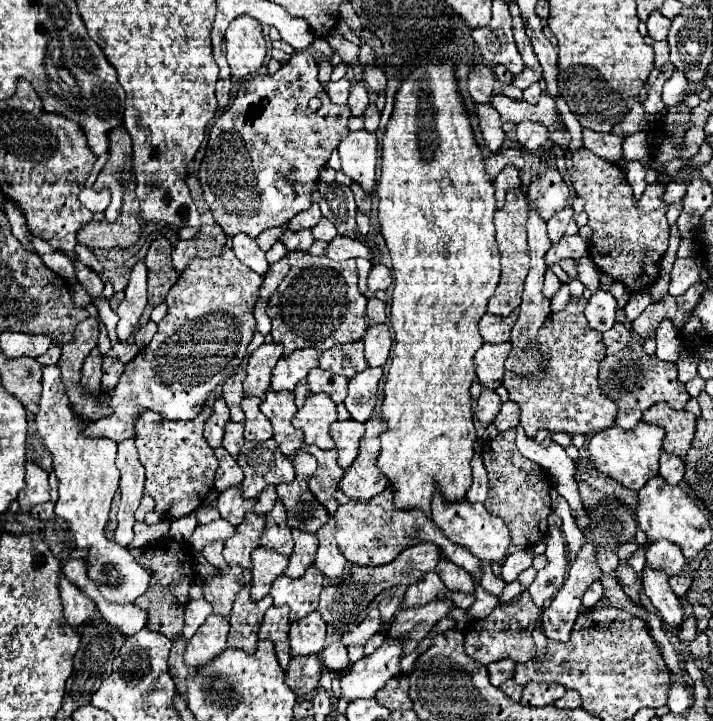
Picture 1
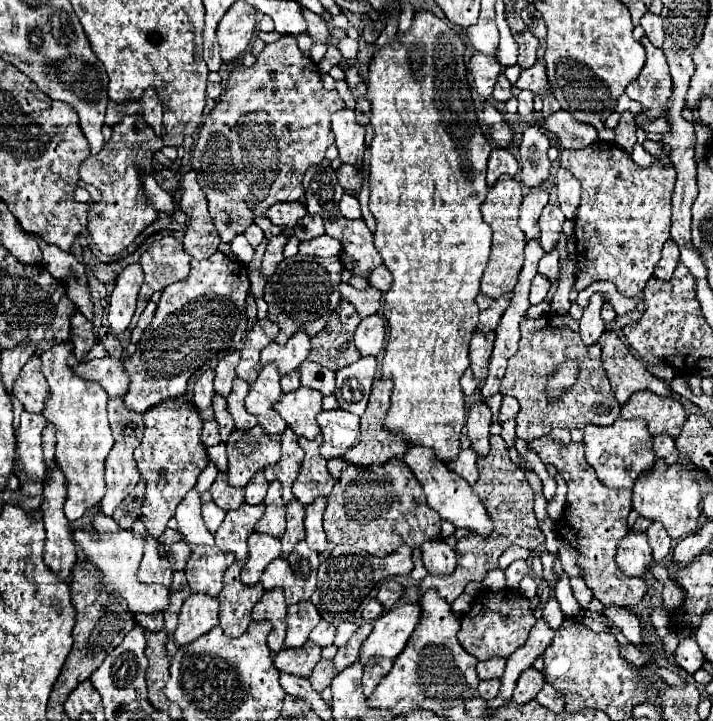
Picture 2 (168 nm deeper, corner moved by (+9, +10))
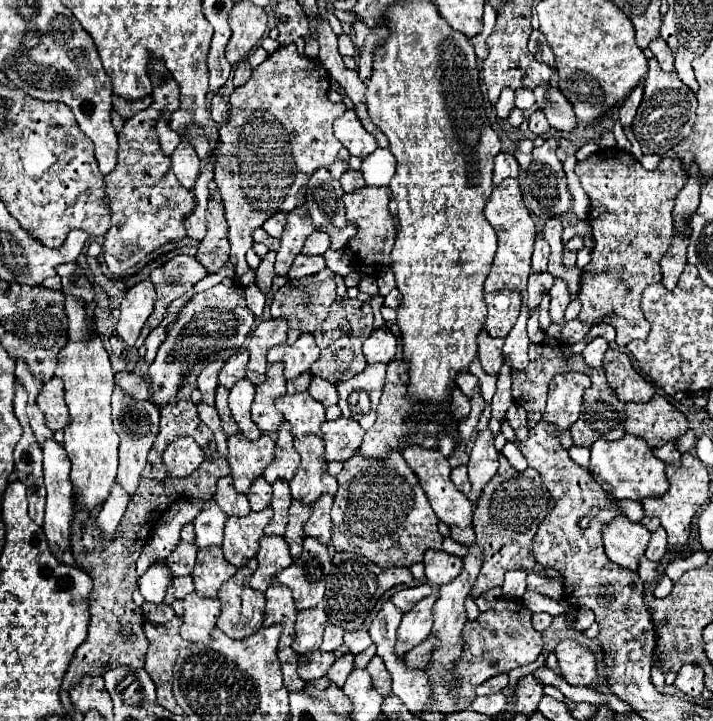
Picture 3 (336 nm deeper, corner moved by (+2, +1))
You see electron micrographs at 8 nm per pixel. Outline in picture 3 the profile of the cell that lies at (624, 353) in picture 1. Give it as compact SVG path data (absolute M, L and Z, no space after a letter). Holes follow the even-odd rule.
M608 349L604 355L604 371L608 385L622 403L646 403L654 397L654 387L632 367L630 357L620 349Z

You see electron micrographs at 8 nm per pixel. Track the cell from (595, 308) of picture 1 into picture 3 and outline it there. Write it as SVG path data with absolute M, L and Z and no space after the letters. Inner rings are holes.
M596 337L592 343L588 343L586 349L584 349L584 353L582 353L586 365L590 365L594 369L602 367L602 357L604 357L606 349L608 349L608 343L602 337Z

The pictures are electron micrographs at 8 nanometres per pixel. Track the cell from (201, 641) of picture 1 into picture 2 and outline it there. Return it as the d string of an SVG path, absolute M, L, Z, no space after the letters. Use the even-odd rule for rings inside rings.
M191 594L179 612L179 624L175 632L175 642L185 646L199 636L207 634L219 624L219 600L211 596Z

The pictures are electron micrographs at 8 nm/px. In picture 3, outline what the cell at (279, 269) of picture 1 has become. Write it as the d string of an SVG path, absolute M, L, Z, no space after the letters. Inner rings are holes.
M306 205L296 207L294 211L288 213L286 217L286 227L284 233L280 237L280 249L278 249L278 257L276 257L276 275L286 275L294 257L302 251L302 245L306 241L306 237L314 231L316 227L310 221L308 209Z

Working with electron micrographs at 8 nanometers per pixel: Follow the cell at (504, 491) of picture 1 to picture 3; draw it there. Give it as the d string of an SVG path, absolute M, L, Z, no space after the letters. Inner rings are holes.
M500 455L500 469L496 477L484 487L478 505L474 509L474 531L476 531L476 543L484 549L484 563L478 573L478 579L472 587L472 595L478 597L480 593L492 589L492 587L502 587L504 573L510 569L526 569L532 571L536 565L534 555L532 555L532 537L536 535L540 523L546 519L550 513L548 509L550 493L544 487L540 475L534 471L534 475L526 477L524 473L518 473L504 455Z

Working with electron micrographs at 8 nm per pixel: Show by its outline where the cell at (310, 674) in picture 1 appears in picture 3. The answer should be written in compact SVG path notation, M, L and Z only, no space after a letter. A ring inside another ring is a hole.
M320 649L310 651L310 653L304 653L298 659L298 675L304 681L320 679L320 677L324 677L328 673L328 669L332 667L334 661L336 661L336 655L334 653L324 653Z

